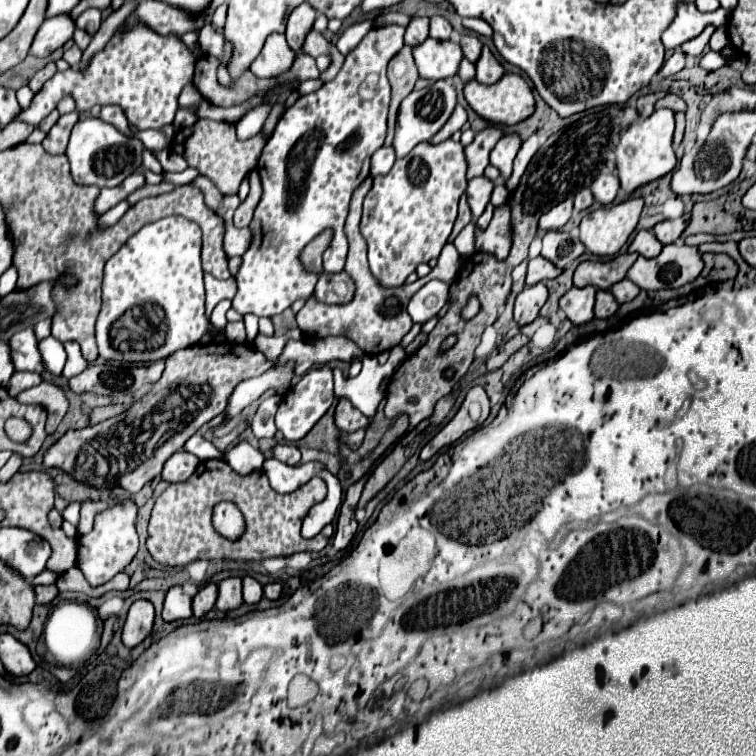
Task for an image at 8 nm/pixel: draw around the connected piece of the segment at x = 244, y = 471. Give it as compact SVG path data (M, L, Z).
M240 441L234 449L228 451L228 465L240 473L240 475L248 475L260 467L252 467L250 465L250 459L248 459L248 443L246 441Z

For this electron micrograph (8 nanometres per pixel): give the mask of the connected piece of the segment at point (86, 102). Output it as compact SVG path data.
M130 25L124 33L116 33L110 43L94 55L86 71L68 69L50 77L38 93L34 93L28 109L22 109L14 121L32 123L34 127L56 109L58 101L70 93L78 111L94 105L120 105L130 125L142 129L160 129L174 121L178 111L178 95L184 85L192 83L194 55L176 35L156 35L144 25Z

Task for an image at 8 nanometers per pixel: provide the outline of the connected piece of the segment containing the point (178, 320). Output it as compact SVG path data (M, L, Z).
M164 217L142 227L106 263L96 345L102 359L144 363L192 347L208 331L200 265L202 231L182 217Z

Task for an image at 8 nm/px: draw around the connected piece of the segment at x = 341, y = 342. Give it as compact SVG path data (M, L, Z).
M338 335L338 337L316 339L314 343L288 341L280 359L293 359L295 362L294 374L302 376L316 363L324 365L324 363L336 361L336 359L338 361L354 361L362 355L364 353L352 339Z

